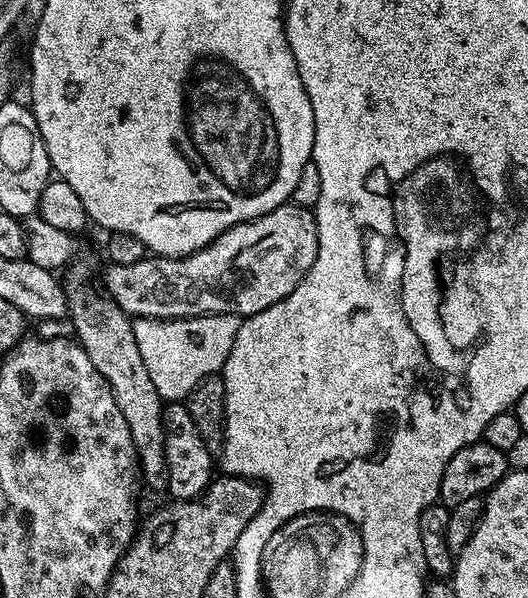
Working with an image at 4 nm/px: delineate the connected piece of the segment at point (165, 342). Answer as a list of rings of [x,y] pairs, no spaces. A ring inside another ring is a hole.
[[[232,313],[189,316],[186,320],[135,319],[136,346],[140,349],[140,358],[144,358],[148,378],[152,378],[152,386],[156,386],[156,394],[160,394],[164,402],[182,402],[201,380],[221,373],[228,354],[232,354],[232,342],[236,342],[242,321],[243,317]]]

